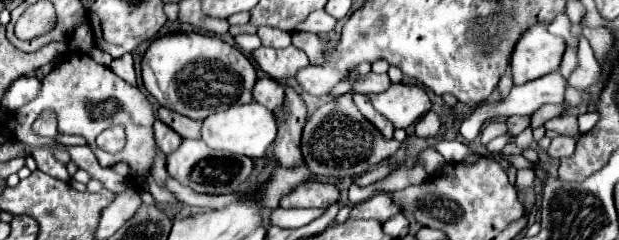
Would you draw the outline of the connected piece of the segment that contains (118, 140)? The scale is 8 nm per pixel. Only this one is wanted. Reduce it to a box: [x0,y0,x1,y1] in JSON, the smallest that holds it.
[97,126,125,152]

